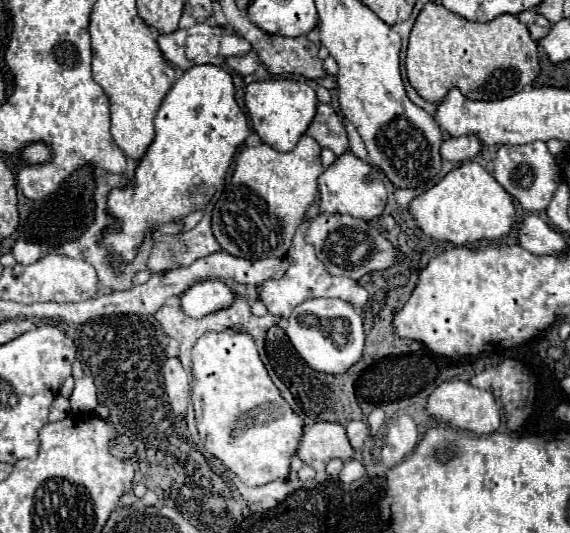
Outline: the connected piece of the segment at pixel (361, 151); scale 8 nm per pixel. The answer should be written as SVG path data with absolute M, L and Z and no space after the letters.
M344 118L344 126L346 126L348 138L350 138L350 152L352 152L354 156L358 156L360 160L368 160L368 158L366 158L366 156L368 156L368 152L366 152L366 148L364 148L364 142L362 142L360 134L356 132L354 124L352 124L352 122L348 122L348 120Z

